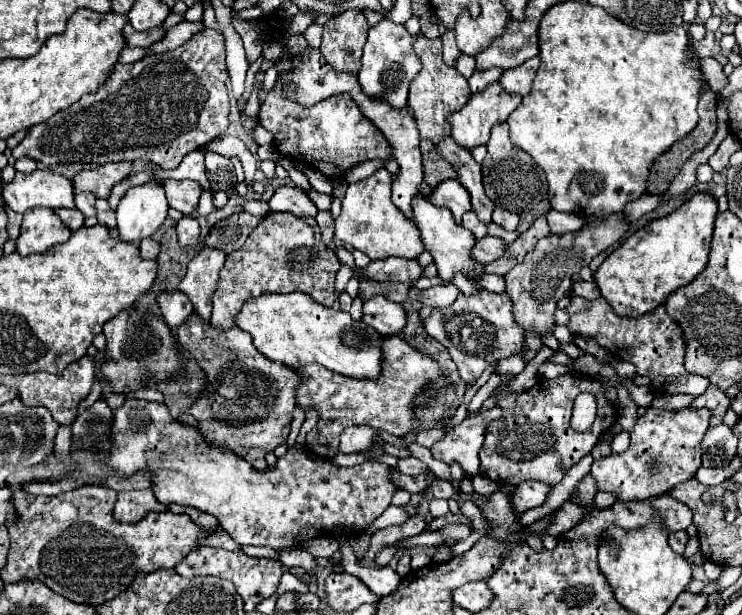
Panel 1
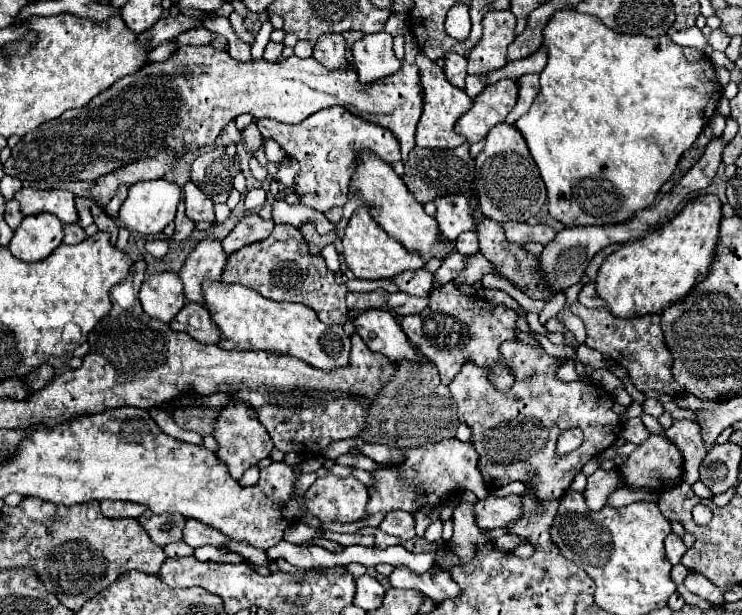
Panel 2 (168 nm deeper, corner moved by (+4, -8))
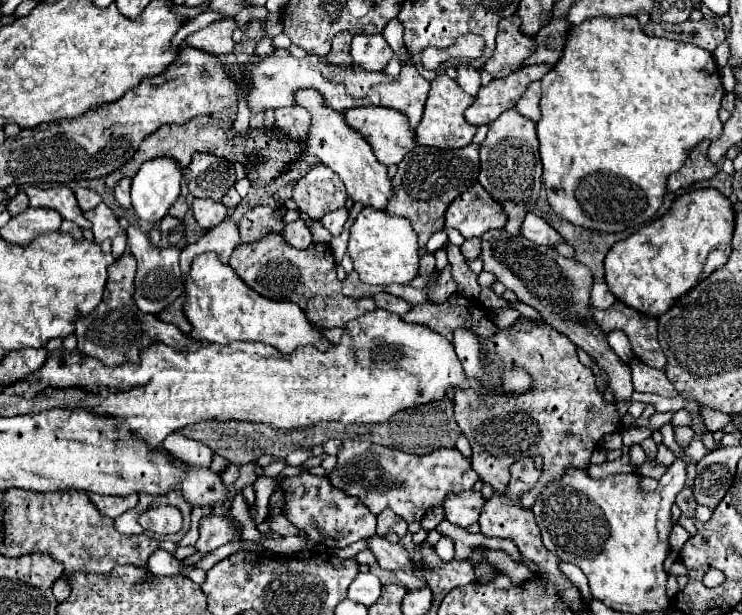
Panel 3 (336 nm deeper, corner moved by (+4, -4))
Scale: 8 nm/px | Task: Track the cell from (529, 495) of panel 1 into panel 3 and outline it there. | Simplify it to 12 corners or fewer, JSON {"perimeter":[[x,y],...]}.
{"perimeter":[[481,492],[445,500],[445,520],[467,528],[485,506]]}

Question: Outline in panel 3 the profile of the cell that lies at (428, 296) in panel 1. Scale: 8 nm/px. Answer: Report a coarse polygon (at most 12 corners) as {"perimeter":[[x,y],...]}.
{"perimeter":[[387,292],[373,296],[377,308],[405,316],[411,310],[407,300]]}

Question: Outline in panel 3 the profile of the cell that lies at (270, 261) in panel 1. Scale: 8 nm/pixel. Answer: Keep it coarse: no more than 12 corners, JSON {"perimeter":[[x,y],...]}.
{"perimeter":[[281,234],[239,244],[229,266],[257,294],[319,328],[377,308],[341,294],[329,244]]}

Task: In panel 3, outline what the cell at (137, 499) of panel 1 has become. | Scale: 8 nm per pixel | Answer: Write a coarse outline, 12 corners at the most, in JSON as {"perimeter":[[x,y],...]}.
{"perimeter":[[91,496],[99,512],[117,518],[135,508],[139,496]]}

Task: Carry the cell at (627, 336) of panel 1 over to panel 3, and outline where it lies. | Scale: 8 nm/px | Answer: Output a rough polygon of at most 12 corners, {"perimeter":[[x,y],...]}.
{"perimeter":[[623,302],[591,310],[605,332],[623,330],[633,354],[663,370],[667,356],[657,340],[657,318]]}

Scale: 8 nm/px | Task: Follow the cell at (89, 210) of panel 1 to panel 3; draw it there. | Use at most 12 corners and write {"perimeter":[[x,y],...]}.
{"perimeter":[[77,188],[79,208],[83,212],[95,208],[101,196],[87,188]]}

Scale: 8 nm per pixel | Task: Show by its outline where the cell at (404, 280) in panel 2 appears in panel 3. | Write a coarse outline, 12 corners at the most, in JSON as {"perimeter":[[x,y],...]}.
{"perimeter":[[433,254],[419,260],[419,276],[429,276],[435,270]]}

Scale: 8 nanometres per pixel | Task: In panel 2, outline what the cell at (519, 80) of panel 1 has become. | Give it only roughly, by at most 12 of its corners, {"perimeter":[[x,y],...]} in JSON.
{"perimeter":[[539,74],[519,78],[519,100],[507,122],[515,124],[539,94]]}

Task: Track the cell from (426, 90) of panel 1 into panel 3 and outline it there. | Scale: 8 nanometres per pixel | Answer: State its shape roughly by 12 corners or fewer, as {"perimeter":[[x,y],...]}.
{"perimeter":[[447,74],[431,82],[415,138],[463,148],[477,128],[463,118],[473,96]]}

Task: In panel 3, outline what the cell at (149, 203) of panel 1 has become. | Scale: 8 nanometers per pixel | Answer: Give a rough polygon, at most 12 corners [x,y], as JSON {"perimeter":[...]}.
{"perimeter":[[171,158],[145,162],[131,184],[135,214],[167,216],[181,192]]}

